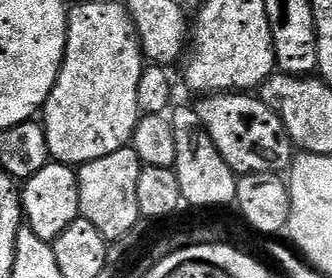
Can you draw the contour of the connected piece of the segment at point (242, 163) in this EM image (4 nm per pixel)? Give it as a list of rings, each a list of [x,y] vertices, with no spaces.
[[[241,91],[232,93],[215,93],[205,95],[196,102],[195,108],[203,127],[211,135],[215,147],[219,147],[219,155],[233,172],[238,175],[246,173],[275,173],[284,174],[293,163],[295,146],[289,137],[287,127],[261,101],[260,96],[246,95]]]

